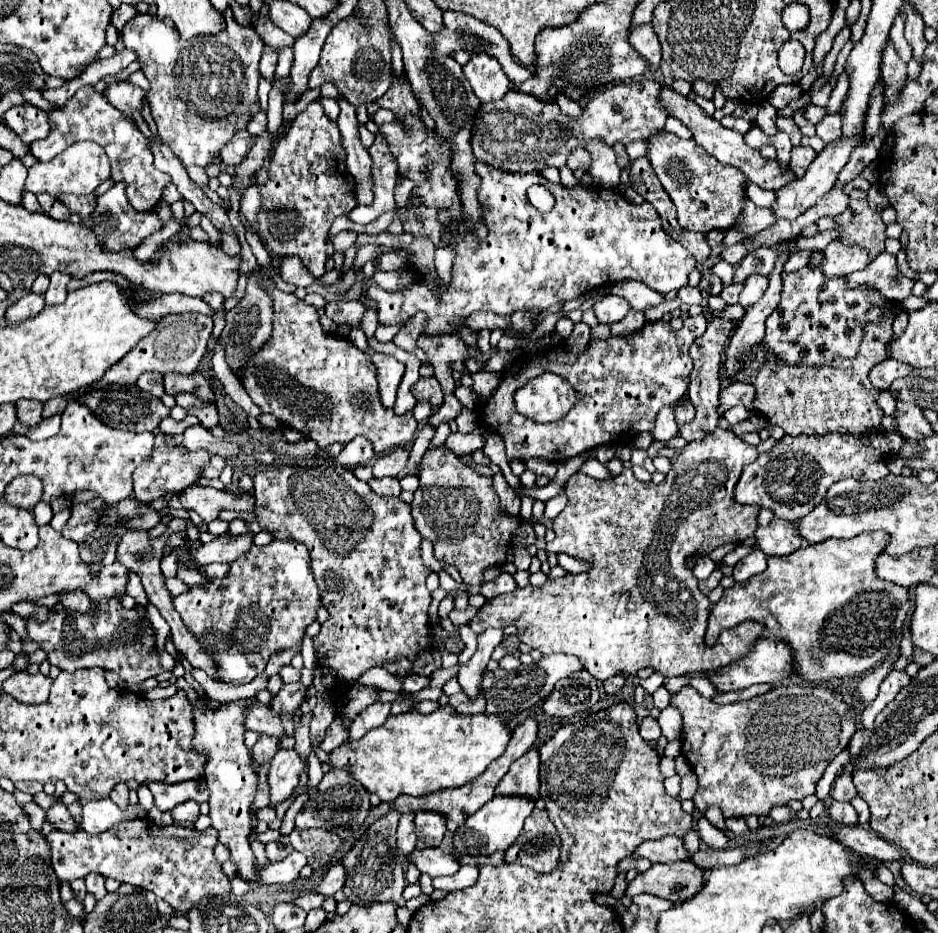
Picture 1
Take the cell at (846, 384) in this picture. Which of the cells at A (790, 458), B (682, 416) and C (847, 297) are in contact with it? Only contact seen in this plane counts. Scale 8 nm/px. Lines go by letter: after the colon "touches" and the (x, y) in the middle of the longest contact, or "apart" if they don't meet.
A: touches (825, 434)
B: apart
C: touches (800, 365)

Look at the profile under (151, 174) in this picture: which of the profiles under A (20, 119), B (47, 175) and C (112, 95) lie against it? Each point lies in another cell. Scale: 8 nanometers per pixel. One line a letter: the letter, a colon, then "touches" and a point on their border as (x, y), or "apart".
A: touches (48, 133)
B: touches (80, 141)
C: touches (115, 106)

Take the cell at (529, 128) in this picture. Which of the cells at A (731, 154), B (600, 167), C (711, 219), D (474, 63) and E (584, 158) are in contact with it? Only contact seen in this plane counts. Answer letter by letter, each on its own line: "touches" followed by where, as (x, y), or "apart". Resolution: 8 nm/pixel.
A: touches (660, 103)
B: touches (600, 140)
C: touches (655, 134)
D: touches (496, 99)
E: touches (572, 152)

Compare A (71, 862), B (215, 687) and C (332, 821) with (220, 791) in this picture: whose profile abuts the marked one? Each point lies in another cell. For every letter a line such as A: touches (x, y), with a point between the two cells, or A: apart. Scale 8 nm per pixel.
A: touches (215, 831)
B: touches (236, 699)
C: apart

